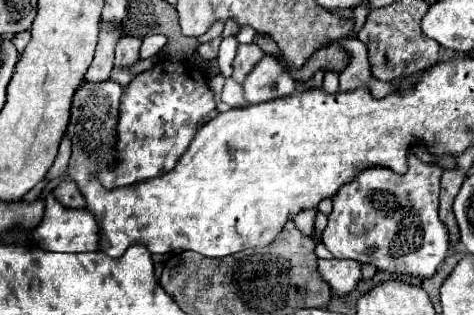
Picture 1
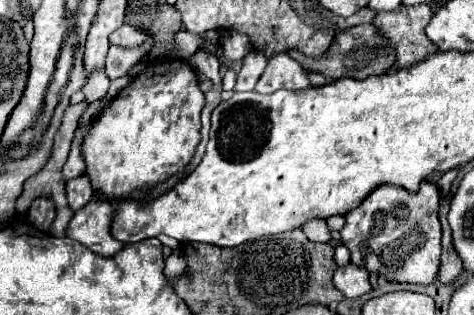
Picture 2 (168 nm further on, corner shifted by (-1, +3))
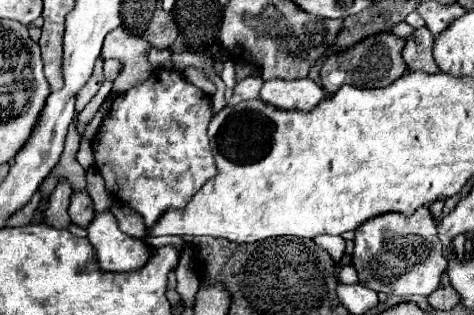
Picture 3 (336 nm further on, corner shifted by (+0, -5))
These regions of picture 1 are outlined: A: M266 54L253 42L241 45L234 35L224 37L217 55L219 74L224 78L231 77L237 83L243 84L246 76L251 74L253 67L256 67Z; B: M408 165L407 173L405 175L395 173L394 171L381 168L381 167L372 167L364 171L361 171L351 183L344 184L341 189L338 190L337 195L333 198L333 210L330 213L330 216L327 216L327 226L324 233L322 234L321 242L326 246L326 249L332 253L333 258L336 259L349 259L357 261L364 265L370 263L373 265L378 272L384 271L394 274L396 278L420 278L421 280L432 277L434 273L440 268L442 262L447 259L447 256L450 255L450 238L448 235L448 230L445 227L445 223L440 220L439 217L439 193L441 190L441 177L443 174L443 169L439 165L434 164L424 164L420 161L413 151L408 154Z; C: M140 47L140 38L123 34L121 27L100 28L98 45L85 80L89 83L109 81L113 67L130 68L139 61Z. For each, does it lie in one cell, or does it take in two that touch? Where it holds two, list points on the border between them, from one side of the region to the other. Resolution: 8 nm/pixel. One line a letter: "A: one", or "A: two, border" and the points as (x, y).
A: two, border (239, 44), (232, 61), (231, 76)
B: one
C: two, border (123, 34), (117, 40), (114, 47), (114, 66)

